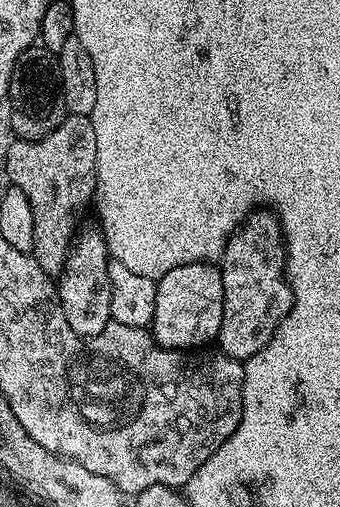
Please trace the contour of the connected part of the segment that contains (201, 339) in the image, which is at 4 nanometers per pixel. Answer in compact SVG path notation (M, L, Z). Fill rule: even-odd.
M192 263L168 271L156 281L156 311L152 332L165 349L194 351L217 342L220 319L224 315L222 270L214 263Z

